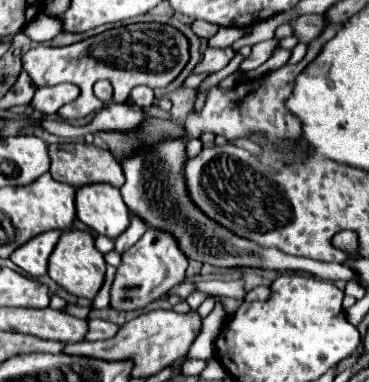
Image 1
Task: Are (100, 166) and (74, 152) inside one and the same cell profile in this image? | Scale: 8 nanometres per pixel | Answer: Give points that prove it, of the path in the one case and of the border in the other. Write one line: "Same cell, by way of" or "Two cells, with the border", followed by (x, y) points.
Same cell, by way of (89, 154)

